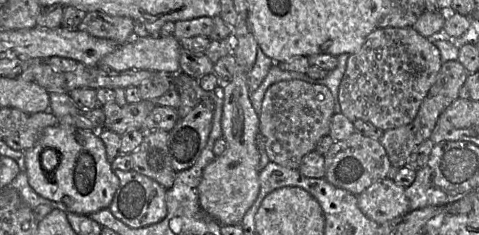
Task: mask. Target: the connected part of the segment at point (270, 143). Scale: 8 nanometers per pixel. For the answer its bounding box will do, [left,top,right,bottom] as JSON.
[259,80,334,169]

